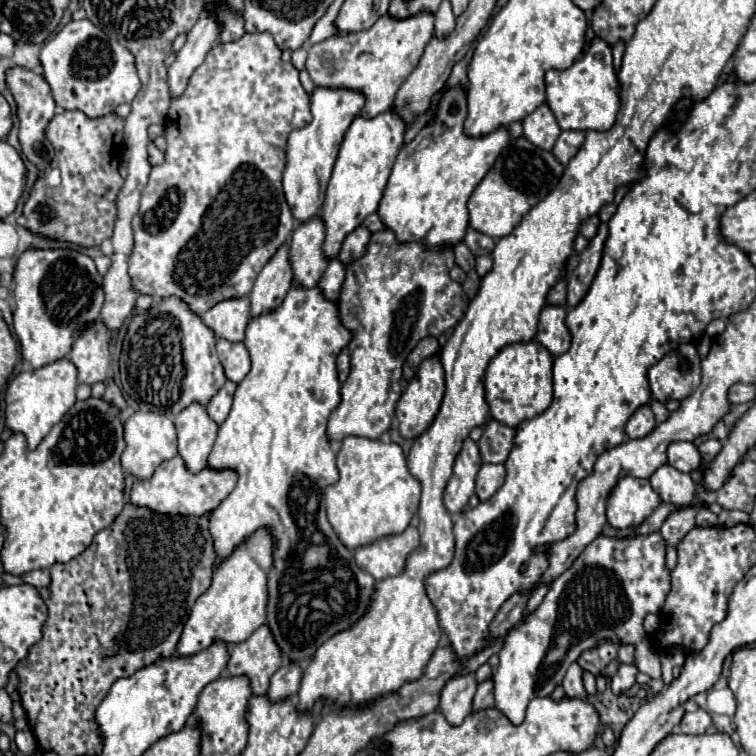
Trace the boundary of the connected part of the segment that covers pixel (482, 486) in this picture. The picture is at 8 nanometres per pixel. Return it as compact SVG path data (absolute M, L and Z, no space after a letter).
M482 465L476 475L476 495L480 501L490 499L506 479L504 465Z

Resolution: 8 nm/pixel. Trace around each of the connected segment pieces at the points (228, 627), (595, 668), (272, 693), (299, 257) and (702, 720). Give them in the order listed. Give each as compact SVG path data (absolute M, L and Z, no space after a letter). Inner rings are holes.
M268 527L256 529L248 535L226 559L222 559L212 575L212 585L190 611L184 625L182 637L178 641L178 655L194 655L204 647L210 647L214 639L224 639L226 643L242 643L266 621L268 605L268 573L272 569L274 537Z
M606 641L606 643L602 643L602 645L594 647L594 649L584 651L584 653L578 657L576 663L578 663L582 669L586 669L586 671L598 675L598 673L602 673L602 671L606 669L606 665L608 665L610 661L614 661L616 657L618 657L618 645Z
M296 663L282 665L270 679L270 689L268 697L272 701L280 701L284 697L296 695L300 689L300 679L302 679L302 667Z
M320 215L298 225L290 239L290 263L294 271L294 283L302 287L314 287L326 271L328 259L324 257L326 225Z
M698 709L698 711L686 713L686 715L682 717L680 731L682 731L682 733L690 733L690 735L702 735L702 733L708 731L710 725L712 725L710 715L708 715L704 709Z

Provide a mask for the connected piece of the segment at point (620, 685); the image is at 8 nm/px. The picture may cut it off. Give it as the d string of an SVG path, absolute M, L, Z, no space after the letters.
M620 663L616 675L610 679L610 687L616 695L620 693L626 693L634 683L636 683L636 675L638 675L638 669L634 665L624 665Z

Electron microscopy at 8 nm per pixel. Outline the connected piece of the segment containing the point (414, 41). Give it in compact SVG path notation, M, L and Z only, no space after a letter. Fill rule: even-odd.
M420 11L406 19L394 19L386 13L370 29L340 33L332 39L324 39L324 43L312 45L306 59L306 71L310 73L314 85L362 91L366 95L364 117L376 117L392 107L396 91L416 69L432 35L434 13Z

